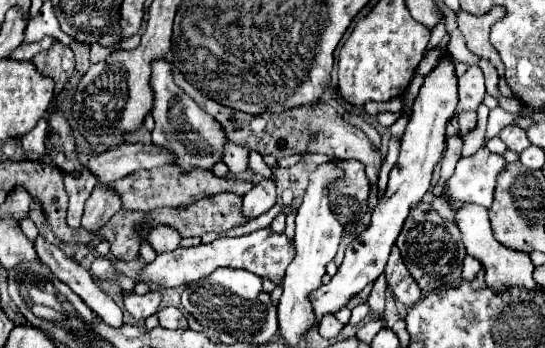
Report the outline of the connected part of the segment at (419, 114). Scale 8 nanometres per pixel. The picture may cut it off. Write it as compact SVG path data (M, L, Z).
M440 58L438 66L426 76L420 94L414 100L412 118L406 126L406 132L402 136L402 148L398 162L394 170L390 172L390 182L380 198L378 206L372 210L370 226L358 234L352 244L346 248L344 262L340 264L336 276L326 286L320 286L310 294L310 304L314 308L316 326L320 324L324 314L336 314L340 308L348 304L350 298L354 298L366 284L374 282L386 268L386 260L390 256L390 250L402 230L402 224L412 208L412 204L420 202L422 196L428 192L432 184L432 172L440 164L442 154L446 150L446 124L454 116L458 104L458 78L454 76L454 60L452 58Z

